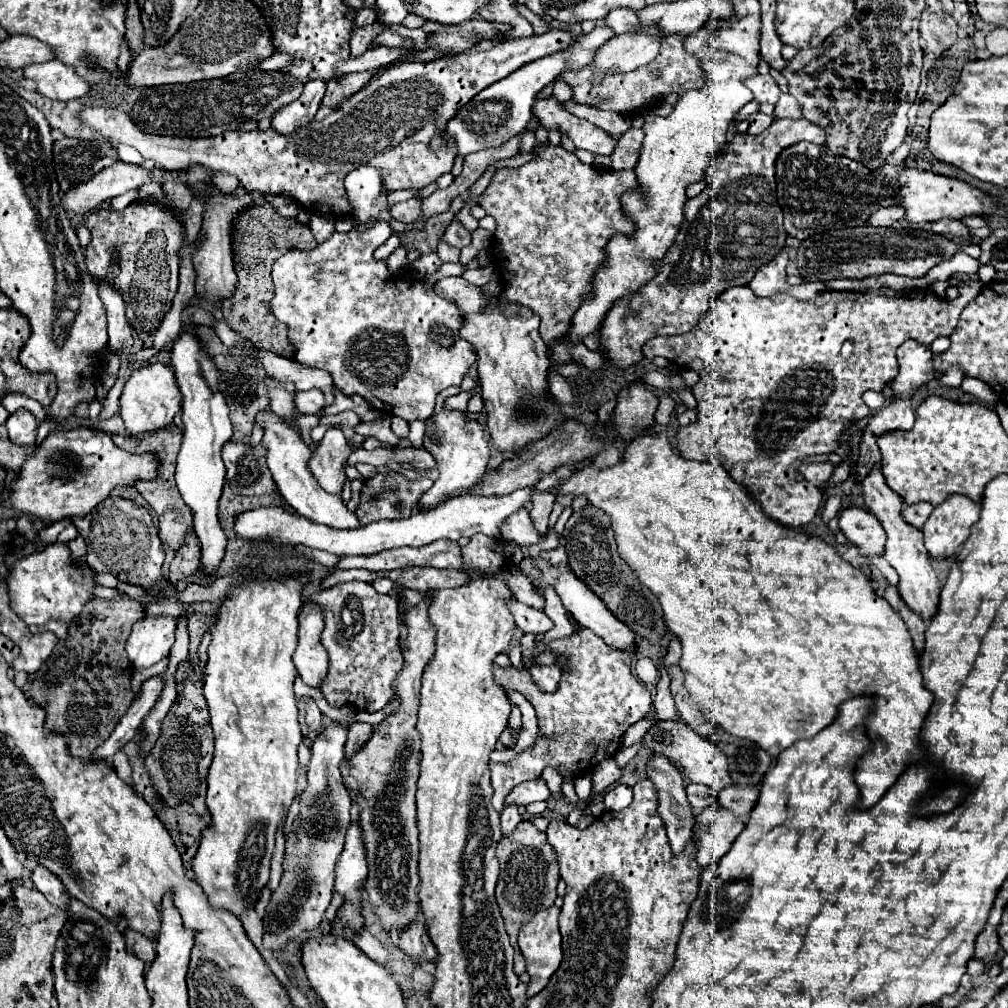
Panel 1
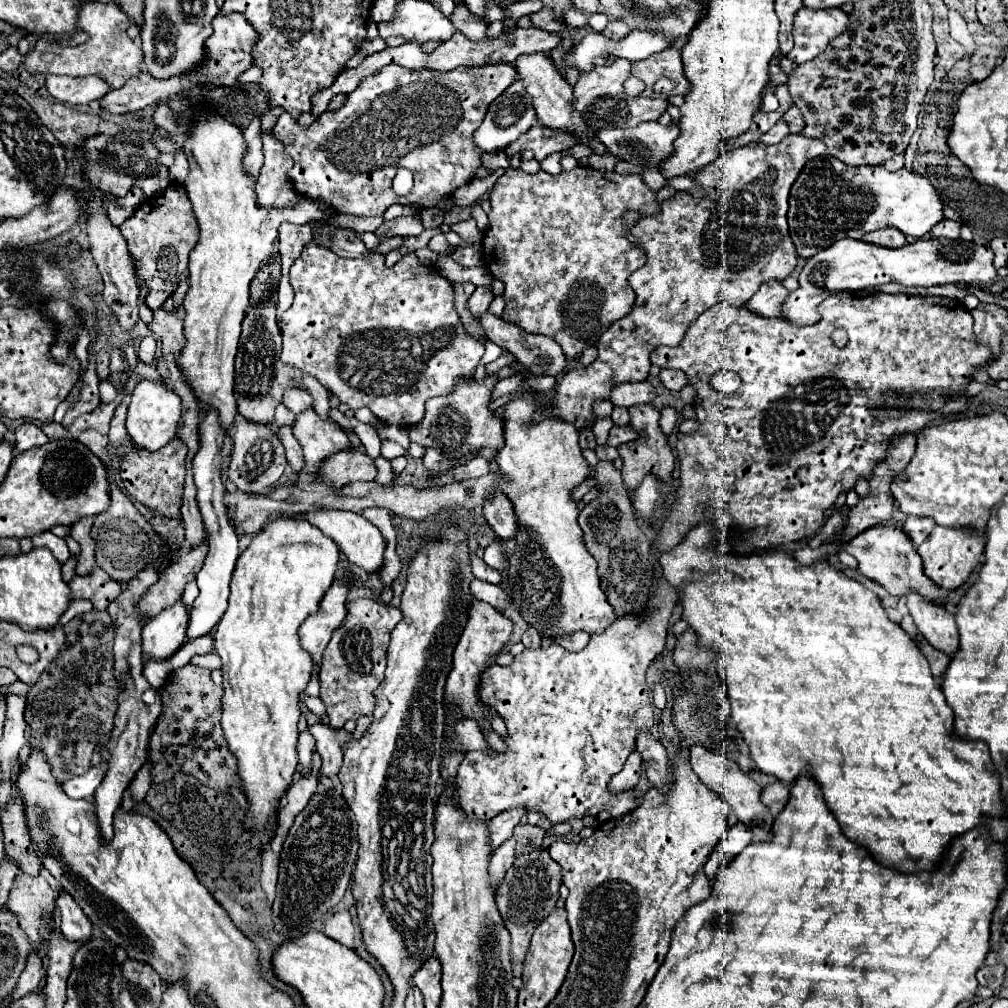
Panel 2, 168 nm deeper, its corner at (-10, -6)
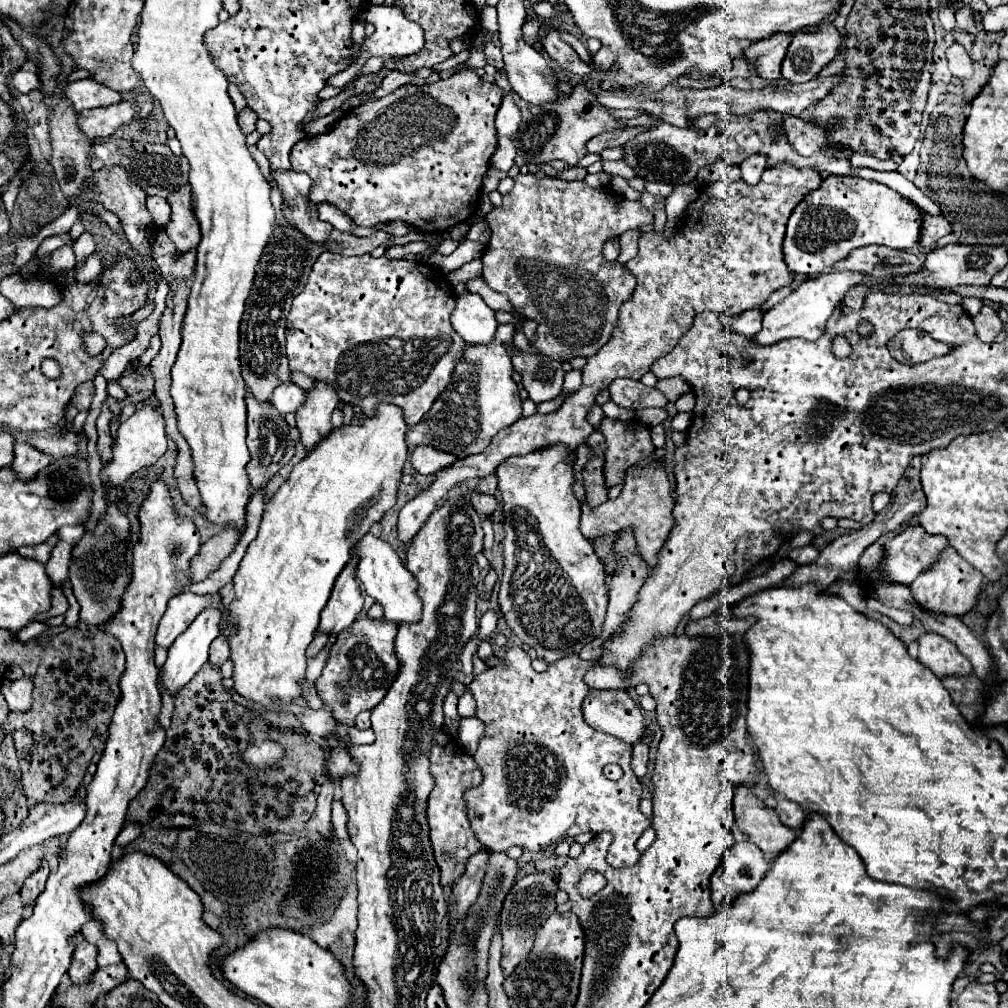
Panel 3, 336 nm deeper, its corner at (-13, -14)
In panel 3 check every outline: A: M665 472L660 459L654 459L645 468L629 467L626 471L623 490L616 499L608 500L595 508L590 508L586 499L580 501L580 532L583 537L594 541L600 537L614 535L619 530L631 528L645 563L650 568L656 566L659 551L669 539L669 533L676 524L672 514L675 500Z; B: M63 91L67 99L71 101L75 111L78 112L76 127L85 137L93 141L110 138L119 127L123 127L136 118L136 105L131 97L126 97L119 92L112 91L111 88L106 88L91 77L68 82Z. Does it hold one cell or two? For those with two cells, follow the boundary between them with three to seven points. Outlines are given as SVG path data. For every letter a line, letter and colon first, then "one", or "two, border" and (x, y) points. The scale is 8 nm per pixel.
A: one
B: two, border (126, 97), (118, 103), (83, 109), (78, 113)

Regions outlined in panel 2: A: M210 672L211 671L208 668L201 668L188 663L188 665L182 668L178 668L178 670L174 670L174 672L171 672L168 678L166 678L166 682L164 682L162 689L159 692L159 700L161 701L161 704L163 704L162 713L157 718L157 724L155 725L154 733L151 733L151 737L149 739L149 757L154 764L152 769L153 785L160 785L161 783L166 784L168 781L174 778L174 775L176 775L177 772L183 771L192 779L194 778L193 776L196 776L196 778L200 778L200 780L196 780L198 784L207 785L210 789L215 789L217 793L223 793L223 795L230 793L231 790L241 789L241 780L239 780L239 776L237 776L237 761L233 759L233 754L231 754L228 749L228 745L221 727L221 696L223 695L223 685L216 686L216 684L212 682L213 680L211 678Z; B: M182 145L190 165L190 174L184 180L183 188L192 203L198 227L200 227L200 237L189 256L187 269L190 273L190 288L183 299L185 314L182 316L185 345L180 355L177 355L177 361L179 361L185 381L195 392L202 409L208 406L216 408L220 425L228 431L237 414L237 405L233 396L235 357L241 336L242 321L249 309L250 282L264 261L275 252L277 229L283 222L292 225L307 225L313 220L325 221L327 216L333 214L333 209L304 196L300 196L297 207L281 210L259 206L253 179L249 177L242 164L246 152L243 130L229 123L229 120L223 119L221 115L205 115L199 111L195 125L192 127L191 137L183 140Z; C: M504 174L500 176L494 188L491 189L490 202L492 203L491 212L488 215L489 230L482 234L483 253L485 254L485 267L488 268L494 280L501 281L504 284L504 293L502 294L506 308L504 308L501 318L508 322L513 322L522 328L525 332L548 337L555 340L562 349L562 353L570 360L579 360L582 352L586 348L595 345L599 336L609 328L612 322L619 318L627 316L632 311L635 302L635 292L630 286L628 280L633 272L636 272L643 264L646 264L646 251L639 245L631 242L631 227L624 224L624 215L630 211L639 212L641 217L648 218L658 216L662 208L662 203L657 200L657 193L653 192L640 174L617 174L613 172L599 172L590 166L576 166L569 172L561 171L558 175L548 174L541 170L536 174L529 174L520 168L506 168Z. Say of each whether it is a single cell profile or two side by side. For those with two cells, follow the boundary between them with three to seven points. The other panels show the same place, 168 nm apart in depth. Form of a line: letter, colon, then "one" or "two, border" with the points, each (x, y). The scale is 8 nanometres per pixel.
A: one
B: one
C: one

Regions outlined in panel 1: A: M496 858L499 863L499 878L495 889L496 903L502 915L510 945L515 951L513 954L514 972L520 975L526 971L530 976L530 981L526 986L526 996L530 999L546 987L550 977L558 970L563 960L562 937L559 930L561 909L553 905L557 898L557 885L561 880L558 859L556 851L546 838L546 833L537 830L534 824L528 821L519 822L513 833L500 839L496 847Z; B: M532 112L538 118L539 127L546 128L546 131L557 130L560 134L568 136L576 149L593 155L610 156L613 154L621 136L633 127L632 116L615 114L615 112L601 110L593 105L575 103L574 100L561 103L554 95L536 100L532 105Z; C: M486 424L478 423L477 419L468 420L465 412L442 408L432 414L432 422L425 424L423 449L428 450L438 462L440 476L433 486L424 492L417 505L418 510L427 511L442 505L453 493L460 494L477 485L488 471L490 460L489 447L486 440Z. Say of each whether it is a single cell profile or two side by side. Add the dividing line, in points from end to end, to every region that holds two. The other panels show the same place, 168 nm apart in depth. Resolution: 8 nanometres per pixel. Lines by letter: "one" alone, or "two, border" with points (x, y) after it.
A: two, border (553, 905), (540, 909), (517, 933), (516, 942), (523, 956), (526, 970)
B: two, border (563, 103), (569, 111), (578, 117), (591, 121), (604, 132), (618, 139)
C: one

